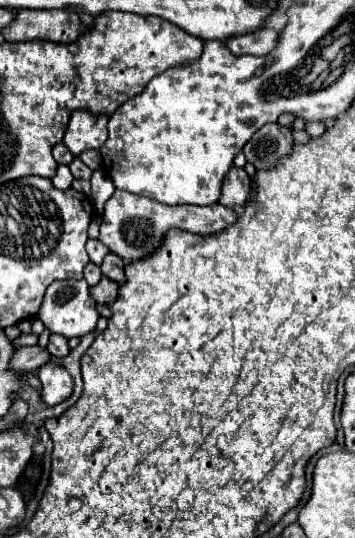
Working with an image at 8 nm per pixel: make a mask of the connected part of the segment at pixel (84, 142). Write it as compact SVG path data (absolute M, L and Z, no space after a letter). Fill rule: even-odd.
M75 110L69 120L69 132L65 132L63 144L73 156L79 156L83 150L99 150L107 140L107 122L109 116L95 116L87 110Z

